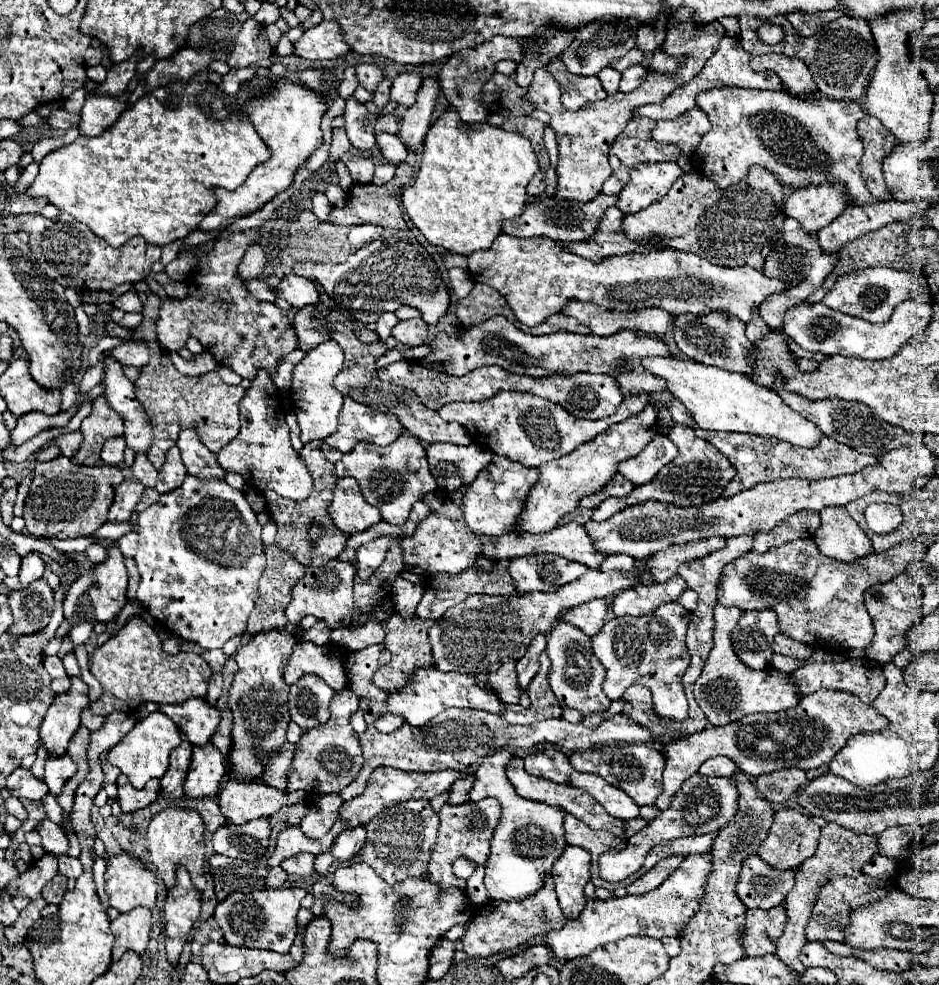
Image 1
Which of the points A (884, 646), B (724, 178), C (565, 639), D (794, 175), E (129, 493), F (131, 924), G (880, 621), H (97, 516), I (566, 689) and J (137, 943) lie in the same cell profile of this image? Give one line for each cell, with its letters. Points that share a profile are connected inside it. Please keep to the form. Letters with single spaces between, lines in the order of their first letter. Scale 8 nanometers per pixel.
A G
B D
C I
E
F J
H

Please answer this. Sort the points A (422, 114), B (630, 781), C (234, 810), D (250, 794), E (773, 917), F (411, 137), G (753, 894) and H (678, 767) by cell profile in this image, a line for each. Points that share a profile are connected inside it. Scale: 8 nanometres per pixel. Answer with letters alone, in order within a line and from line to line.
A F
B
C D
E
G
H

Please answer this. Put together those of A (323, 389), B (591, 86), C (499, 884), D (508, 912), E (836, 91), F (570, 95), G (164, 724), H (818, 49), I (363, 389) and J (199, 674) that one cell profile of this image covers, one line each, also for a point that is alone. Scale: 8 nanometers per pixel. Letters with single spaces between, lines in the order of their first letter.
A
B F
C
D
E H
G
I
J

